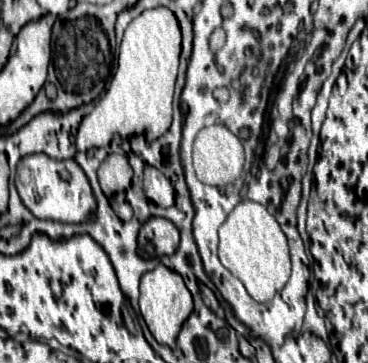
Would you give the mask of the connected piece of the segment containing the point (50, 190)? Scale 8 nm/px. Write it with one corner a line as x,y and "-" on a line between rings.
46,154
24,156
16,168
16,188
26,208
38,216
56,222
86,222
96,212
92,186
76,160
54,160

